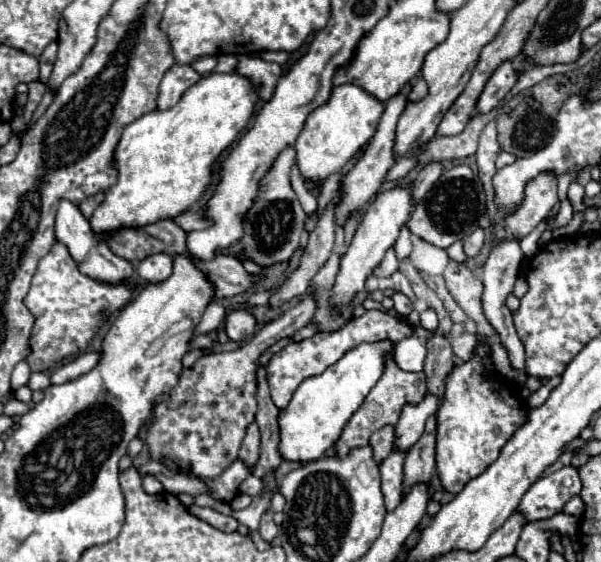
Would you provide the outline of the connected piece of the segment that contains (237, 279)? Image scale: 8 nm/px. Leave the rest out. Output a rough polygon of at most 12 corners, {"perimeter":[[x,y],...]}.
{"perimeter":[[193,259],[217,297],[245,293],[257,281],[239,259]]}

